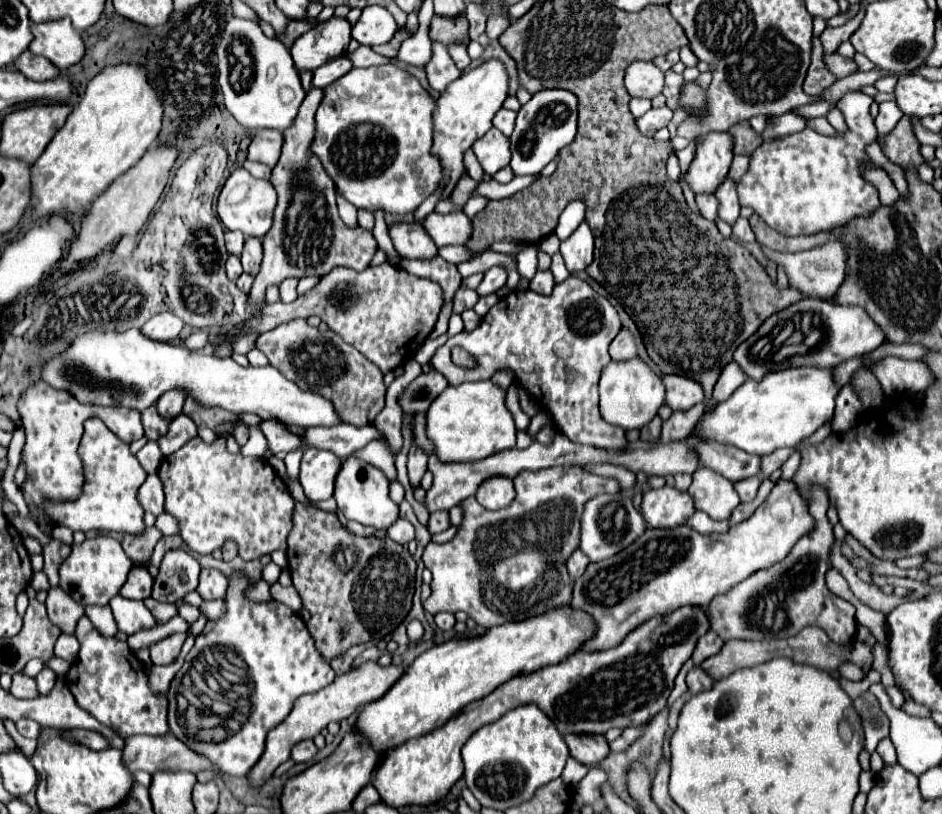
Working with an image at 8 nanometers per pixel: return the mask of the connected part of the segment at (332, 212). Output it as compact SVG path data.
M312 87L300 105L294 125L288 131L284 131L282 155L276 167L272 169L272 177L270 177L270 183L278 193L278 207L274 213L272 229L262 237L264 261L248 295L248 303L252 305L264 305L266 303L264 291L272 283L282 283L286 277L298 277L298 279L308 275L322 277L338 265L346 265L356 271L362 271L370 265L378 249L372 231L362 229L360 225L348 227L340 219L336 207L334 183L332 179L328 179L328 173L324 171L320 159L312 155L310 145L316 131L314 115L320 99L322 99L322 89Z

